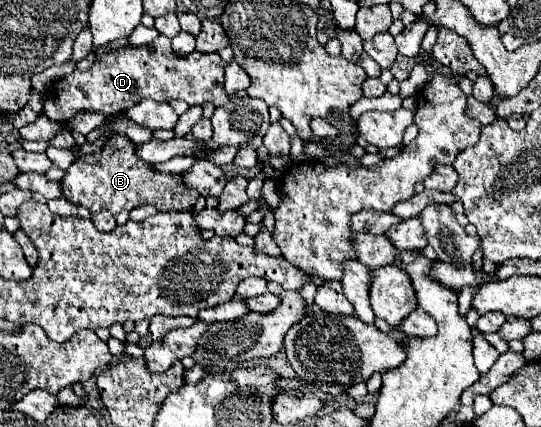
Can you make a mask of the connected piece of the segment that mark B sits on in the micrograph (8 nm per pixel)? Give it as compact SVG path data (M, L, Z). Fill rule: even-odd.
M121 133L111 135L99 151L83 155L81 161L75 161L67 169L61 181L61 189L69 201L87 207L91 213L107 209L113 215L147 203L155 205L159 211L187 211L199 199L199 193L183 183L181 173L157 171L151 163L137 155L137 145Z

